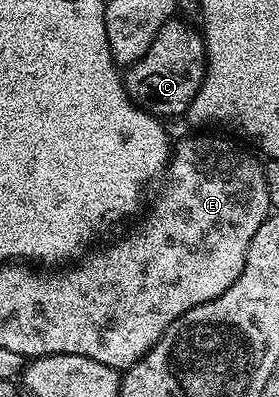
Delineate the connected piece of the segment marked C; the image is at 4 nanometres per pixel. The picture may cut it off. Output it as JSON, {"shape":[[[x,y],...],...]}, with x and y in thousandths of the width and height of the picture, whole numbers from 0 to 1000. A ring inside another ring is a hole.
{"shape":[[[634,53],[591,55],[541,121],[527,121],[520,139],[444,179],[448,227],[466,252],[509,267],[520,275],[509,280],[581,300],[616,287],[659,290],[692,259],[692,244],[720,229],[720,207],[735,199],[742,139],[731,93],[710,78],[703,86],[670,58]]]}

